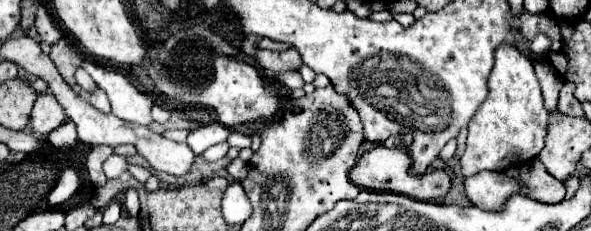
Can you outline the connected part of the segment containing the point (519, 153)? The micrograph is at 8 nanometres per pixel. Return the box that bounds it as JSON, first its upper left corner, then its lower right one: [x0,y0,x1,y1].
[460,43,548,177]

